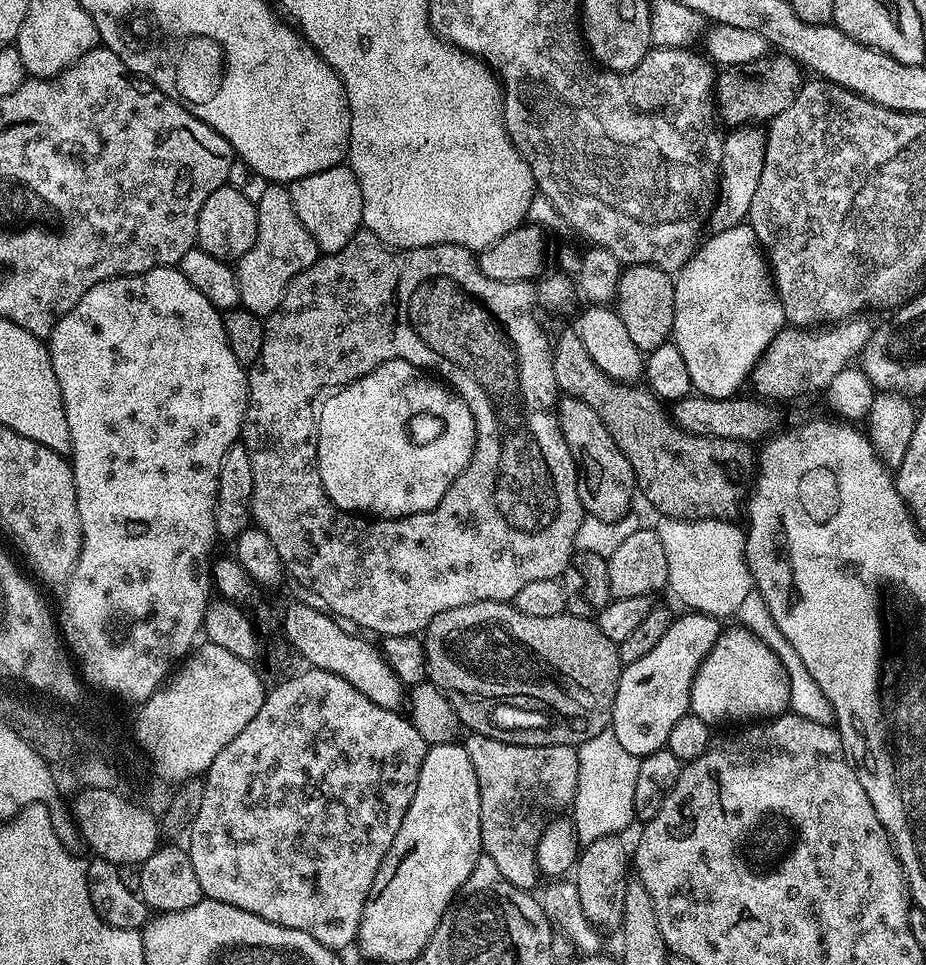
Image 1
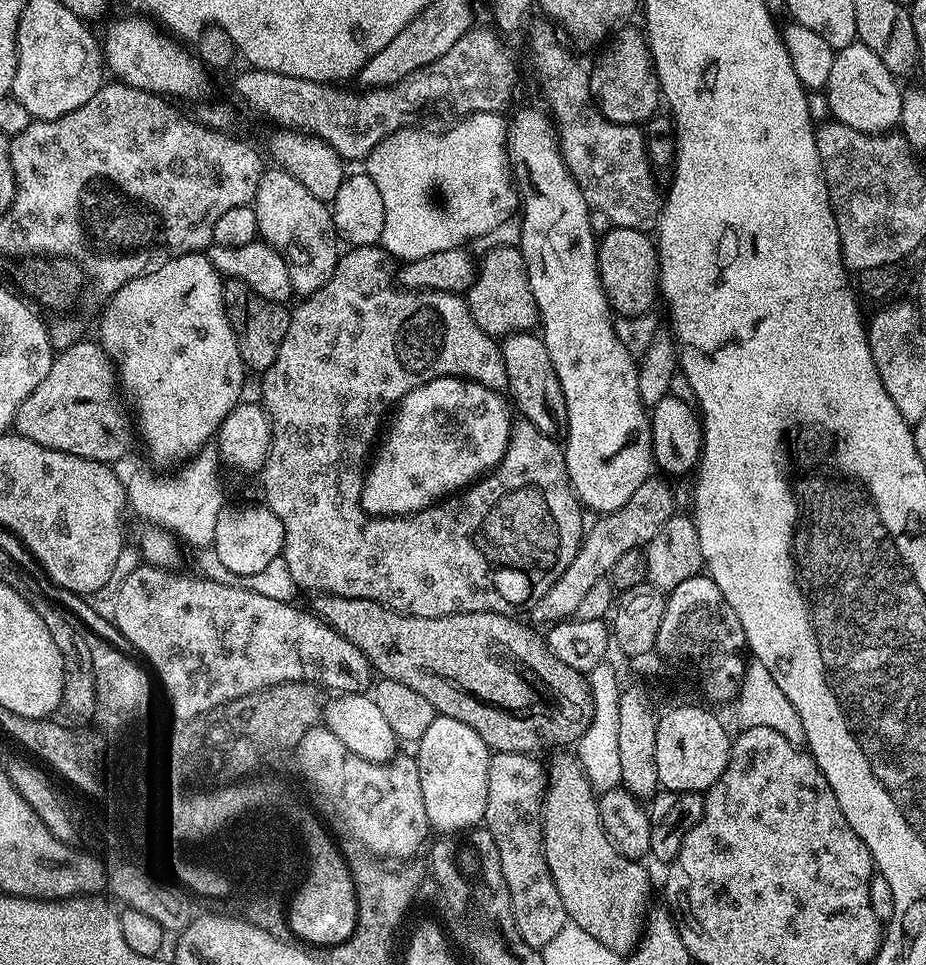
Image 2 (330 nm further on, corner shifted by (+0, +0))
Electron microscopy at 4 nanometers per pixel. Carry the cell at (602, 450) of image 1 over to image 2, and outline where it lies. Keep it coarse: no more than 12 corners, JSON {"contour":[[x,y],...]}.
{"contour":[[503,337],[519,415],[559,441],[566,398],[543,339]]}

